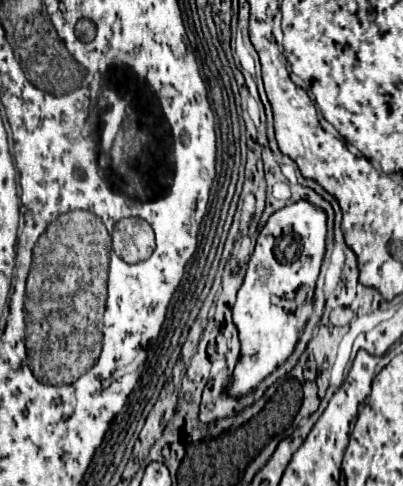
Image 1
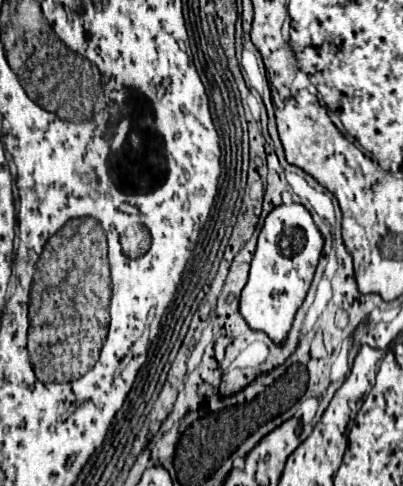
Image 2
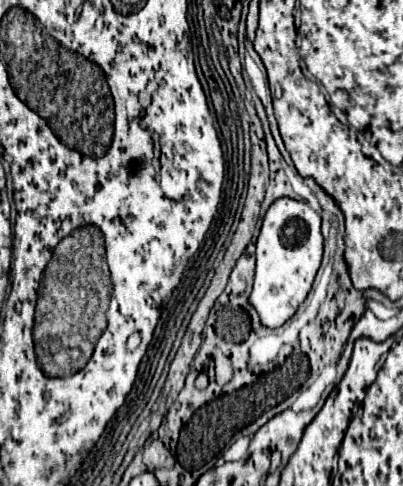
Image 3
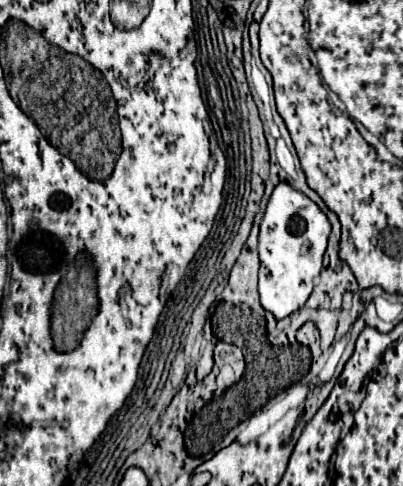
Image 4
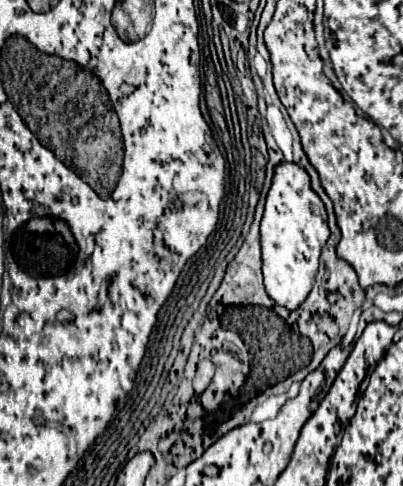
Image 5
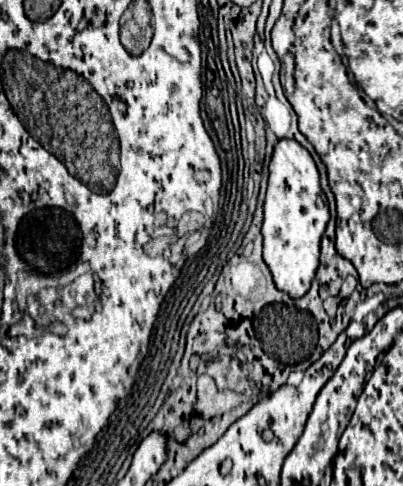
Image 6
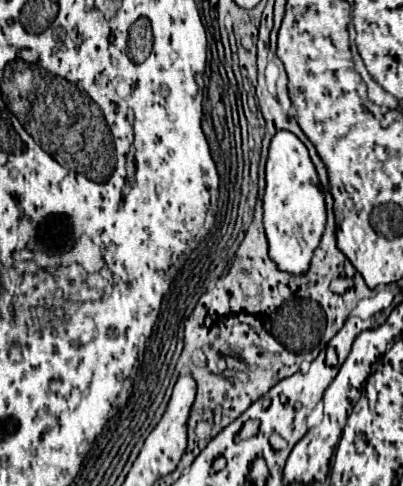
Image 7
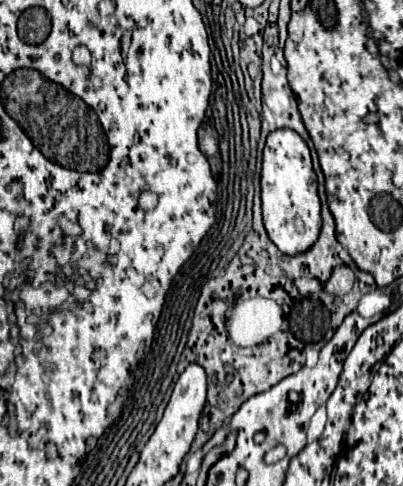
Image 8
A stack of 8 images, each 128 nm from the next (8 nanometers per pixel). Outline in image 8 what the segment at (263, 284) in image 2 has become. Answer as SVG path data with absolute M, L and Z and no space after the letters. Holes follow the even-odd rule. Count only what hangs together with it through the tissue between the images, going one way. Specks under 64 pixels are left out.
M288 128L268 134L262 160L262 214L270 240L286 256L304 254L314 246L322 228L318 182L306 142Z

